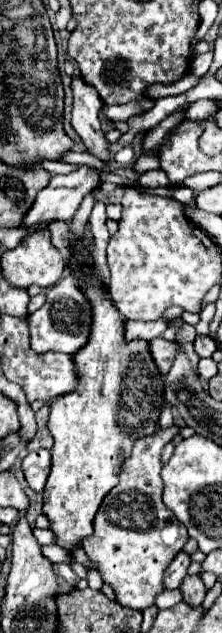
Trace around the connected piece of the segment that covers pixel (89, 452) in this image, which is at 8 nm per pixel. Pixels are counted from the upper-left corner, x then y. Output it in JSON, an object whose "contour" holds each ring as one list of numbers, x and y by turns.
{"contour":[[71,240,71,246,67,246,67,270,69,274,75,274,75,278,79,278,79,288,85,292,87,300,91,302,91,308,93,308,91,338,87,340,87,346,79,350,79,354,71,356,75,362,75,370,79,370,79,386,71,394,53,398,53,404,49,404,51,408,49,432,55,444,51,448,51,454,53,454,51,474,43,490,43,512,51,520,51,530,57,534,57,544,67,550,77,546,83,538,87,538,93,532,93,518,95,518,95,512,99,510,101,500,119,482,121,466,125,458,129,458,133,444,139,438,145,438,157,432,159,414,165,406,165,398,163,398,165,374,159,374,159,368,155,366,155,360,151,358,151,352,149,352,149,342,147,340,127,342,123,338,125,318,115,310,109,290,99,280,99,276,95,272,89,274,93,264,81,258,85,252,87,252,85,240]]}

